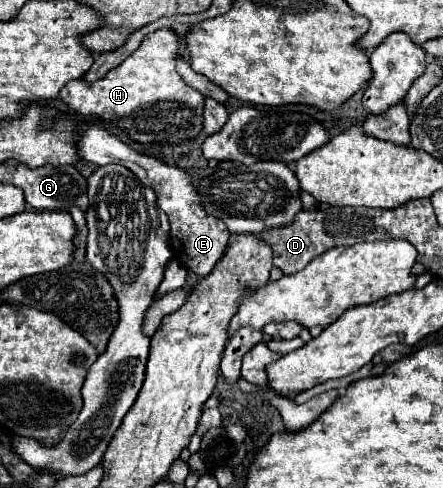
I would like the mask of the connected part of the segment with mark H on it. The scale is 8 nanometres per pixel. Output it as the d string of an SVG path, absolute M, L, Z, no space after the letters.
M162 27L148 33L140 47L104 79L92 85L88 85L84 79L70 81L60 91L60 99L84 117L94 117L120 127L136 143L178 145L182 141L196 139L202 133L202 107L206 97L186 85L178 75L178 57L182 57L180 35L172 27Z

